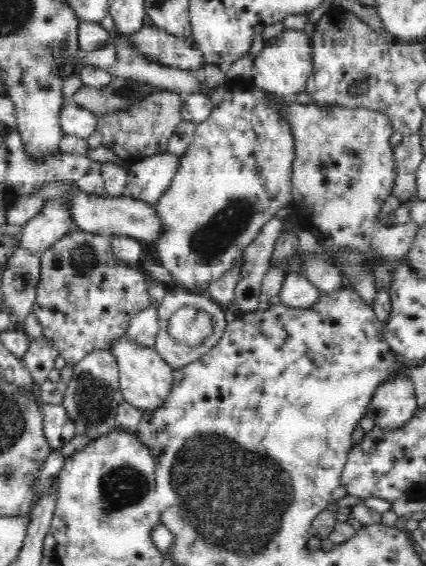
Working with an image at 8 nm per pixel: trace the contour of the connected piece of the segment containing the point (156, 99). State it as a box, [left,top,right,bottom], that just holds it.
[97,89,184,165]

